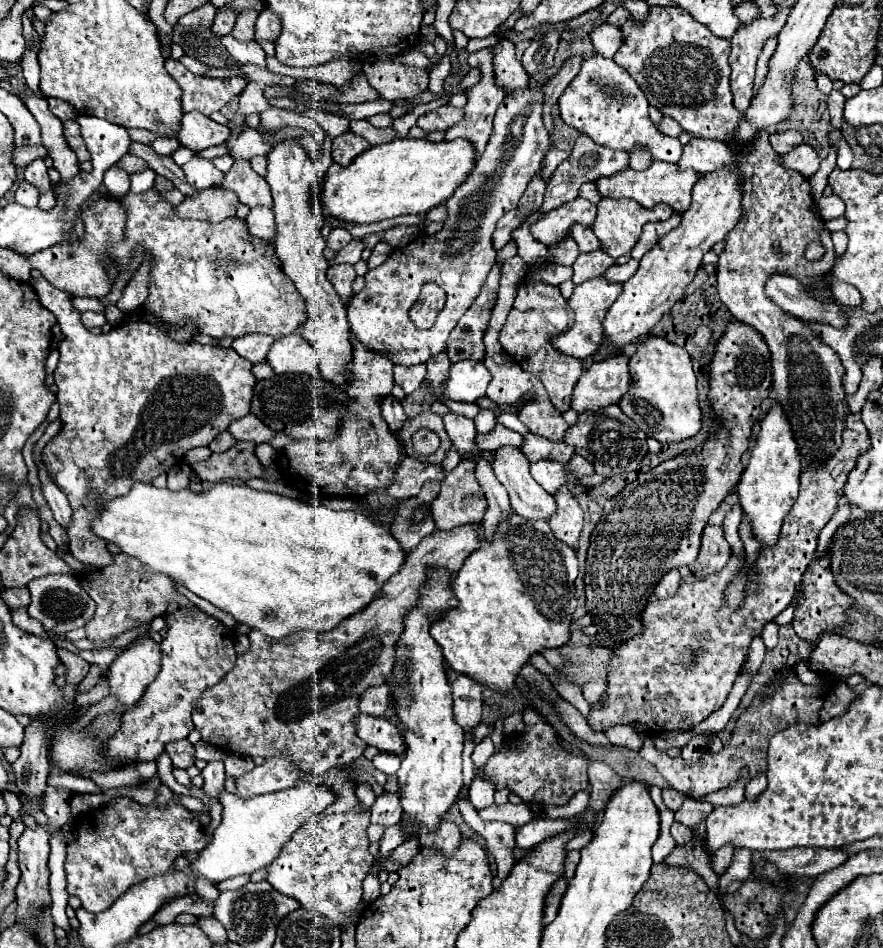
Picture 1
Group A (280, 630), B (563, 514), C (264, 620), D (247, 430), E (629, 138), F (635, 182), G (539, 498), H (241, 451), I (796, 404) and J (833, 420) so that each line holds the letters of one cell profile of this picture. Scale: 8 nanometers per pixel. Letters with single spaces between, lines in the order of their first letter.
A C
B
D
E
F
G
H
I J

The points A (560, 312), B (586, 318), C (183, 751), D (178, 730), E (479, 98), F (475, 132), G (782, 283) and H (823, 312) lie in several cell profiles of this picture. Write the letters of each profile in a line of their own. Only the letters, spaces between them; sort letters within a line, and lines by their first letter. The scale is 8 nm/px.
A
B
C
D
E F
G H

